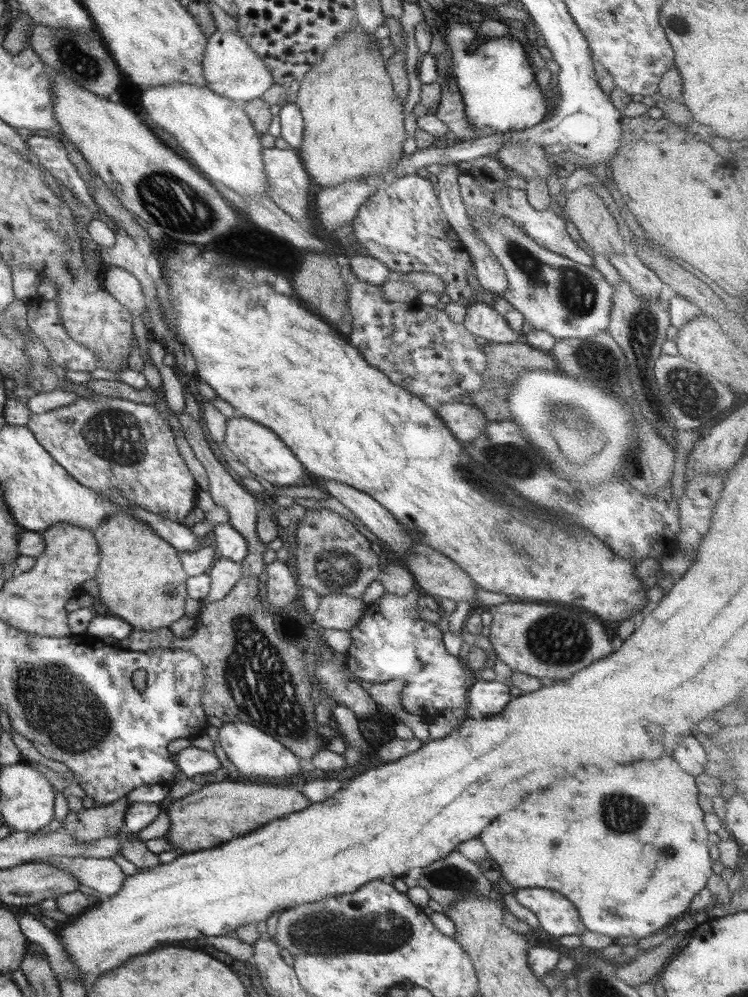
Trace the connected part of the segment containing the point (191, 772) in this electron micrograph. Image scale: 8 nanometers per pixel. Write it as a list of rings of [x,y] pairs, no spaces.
[[[194,745],[180,750],[177,755],[176,764],[188,779],[197,775],[206,776],[221,766],[220,760],[216,757],[217,753],[196,748]]]

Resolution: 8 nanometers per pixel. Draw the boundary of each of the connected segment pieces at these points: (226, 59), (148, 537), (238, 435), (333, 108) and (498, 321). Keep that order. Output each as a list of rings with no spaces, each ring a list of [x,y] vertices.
[[[214,31],[207,40],[202,61],[206,87],[218,96],[244,103],[258,99],[273,84],[270,69],[266,63],[254,52],[249,44],[237,33]]]
[[[123,510],[93,530],[100,549],[100,562],[95,578],[100,590],[100,600],[106,604],[109,612],[133,626],[134,631],[156,630],[169,627],[184,616],[184,604],[189,597],[187,578],[183,564],[178,558],[178,550],[160,538],[146,522],[134,518],[127,510]]]
[[[236,415],[226,421],[225,435],[224,443],[232,451],[232,454],[244,466],[247,466],[251,473],[268,480],[278,489],[284,489],[288,486],[302,486],[304,484],[302,478],[308,478],[308,472],[290,448],[278,438],[277,434],[262,424]]]
[[[357,27],[334,46],[326,49],[320,60],[312,65],[310,72],[300,81],[298,96],[294,104],[302,113],[305,127],[298,153],[310,181],[318,189],[333,187],[348,181],[364,181],[370,177],[386,177],[390,169],[404,157],[402,145],[407,139],[404,129],[402,100],[396,94],[387,73],[387,47],[372,41],[368,32]]]
[[[471,303],[462,323],[474,336],[489,340],[490,343],[523,341],[523,335],[514,332],[502,315],[484,303]]]

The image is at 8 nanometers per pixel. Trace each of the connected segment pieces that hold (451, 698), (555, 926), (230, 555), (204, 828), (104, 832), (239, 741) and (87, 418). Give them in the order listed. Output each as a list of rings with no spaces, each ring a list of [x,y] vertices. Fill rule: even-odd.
[[[417,586],[413,589],[412,592],[405,594],[404,596],[396,596],[395,594],[390,594],[386,592],[386,595],[380,597],[380,599],[376,600],[375,602],[368,604],[365,608],[364,614],[362,618],[358,621],[358,624],[349,630],[350,636],[352,638],[352,645],[350,649],[346,652],[347,658],[344,666],[348,668],[348,671],[358,679],[358,681],[364,681],[368,684],[381,684],[384,682],[390,682],[390,680],[402,680],[406,683],[404,686],[404,690],[402,690],[401,695],[401,702],[402,702],[402,709],[408,712],[409,714],[416,715],[422,717],[422,715],[433,715],[433,716],[440,716],[442,715],[444,710],[448,709],[458,709],[462,708],[465,709],[469,705],[468,701],[468,677],[470,675],[470,669],[466,667],[464,661],[460,657],[452,656],[446,651],[445,645],[443,644],[443,632],[437,627],[437,623],[430,623],[429,621],[424,621],[420,618],[419,612],[417,613],[414,608],[416,606],[423,605],[422,603],[422,595],[424,592]]]
[[[515,888],[513,897],[534,912],[540,926],[553,937],[582,935],[586,928],[577,908],[564,895],[545,888]]]
[[[229,523],[214,525],[210,542],[215,547],[219,558],[224,557],[240,563],[248,554],[246,539]]]
[[[230,778],[208,783],[202,789],[170,803],[166,810],[170,828],[165,838],[172,846],[182,853],[216,848],[234,837],[254,832],[274,819],[300,812],[312,803],[292,786],[243,784]]]
[[[122,797],[120,800],[92,808],[83,808],[78,811],[69,810],[64,818],[63,831],[78,842],[92,842],[100,838],[117,835],[124,830],[124,815],[132,804]]]
[[[239,721],[224,723],[218,731],[220,744],[232,764],[232,773],[242,776],[260,776],[260,778],[284,778],[300,774],[306,764],[289,748],[286,748],[273,736],[262,732],[262,729]]]
[[[104,395],[78,397],[68,406],[42,414],[32,414],[27,427],[44,450],[60,463],[70,476],[90,490],[98,493],[113,488],[121,492],[122,496],[127,496],[134,507],[145,508],[148,512],[180,524],[184,524],[188,512],[192,512],[196,507],[199,488],[178,453],[176,432],[164,417],[159,415],[154,405],[136,404],[131,400]]]

